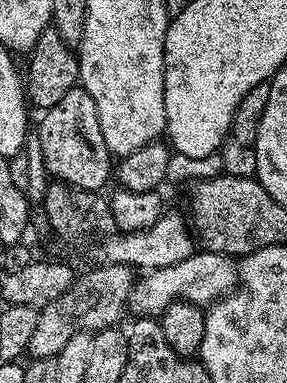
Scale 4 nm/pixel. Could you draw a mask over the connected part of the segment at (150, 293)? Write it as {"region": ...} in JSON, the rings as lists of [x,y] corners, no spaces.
{"region":[[[198,250],[191,257],[175,265],[155,267],[144,272],[136,280],[129,294],[128,314],[133,317],[159,317],[172,303],[184,301],[196,303],[205,309],[229,294],[239,282],[239,263],[232,255],[220,255],[214,251]]]}

